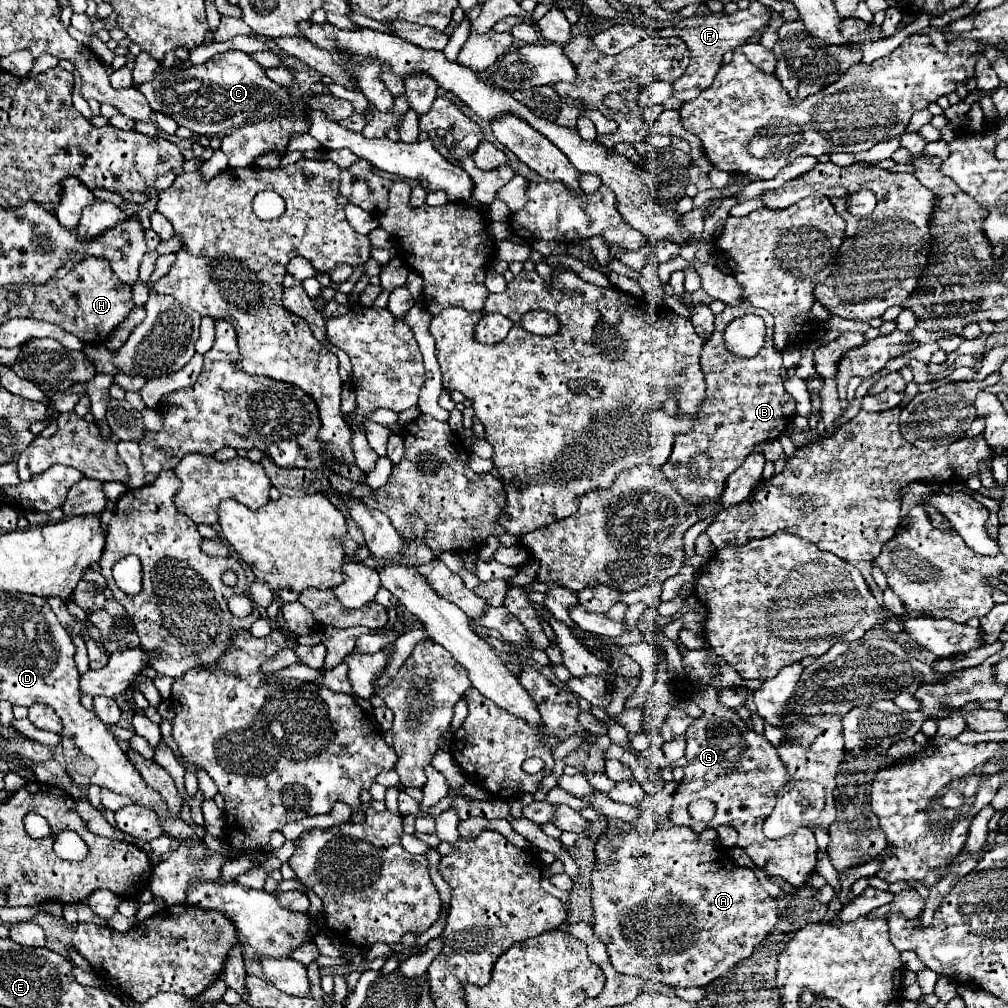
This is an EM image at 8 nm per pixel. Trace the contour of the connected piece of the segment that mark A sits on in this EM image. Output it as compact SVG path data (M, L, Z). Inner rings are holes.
M657 792L653 798L647 798L643 804L639 804L639 818L637 822L633 822L635 830L631 834L623 834L623 836L613 836L613 844L615 844L615 850L617 850L617 864L613 868L605 868L605 870L597 870L597 866L593 866L593 872L591 872L591 903L593 908L593 916L595 919L593 930L595 936L607 946L607 950L611 952L611 964L615 966L617 972L621 974L631 974L631 976L645 976L647 980L657 980L657 982L663 982L663 984L669 984L669 986L675 986L675 988L691 988L691 986L705 986L705 984L711 984L717 976L729 972L737 962L745 960L751 956L753 948L765 940L765 936L773 930L773 926L777 924L777 902L761 888L759 880L755 878L753 870L747 870L747 868L741 868L741 866L735 866L729 862L729 858L723 854L721 848L713 846L713 844L699 844L697 842L697 834L687 828L687 826L669 826L669 824L663 824L665 820L659 820L659 818L667 818L669 816L669 792ZM625 958L631 958L629 966L625 966ZM637 960L645 962L645 968L643 964L637 966Z

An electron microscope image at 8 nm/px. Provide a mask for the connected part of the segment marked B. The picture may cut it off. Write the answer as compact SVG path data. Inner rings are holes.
M721 334L707 336L701 354L707 396L703 400L703 408L699 410L699 424L693 428L693 432L677 436L673 452L663 466L663 472L671 486L675 486L675 490L689 504L699 506L719 500L725 478L743 464L743 460L753 452L753 448L787 432L789 422L795 414L795 398L789 396L783 388L781 366L781 354L775 352L771 340L767 340L763 350L751 360L735 360L727 352ZM697 452L707 452L713 460L713 468L705 480L691 480L685 472L689 458Z

